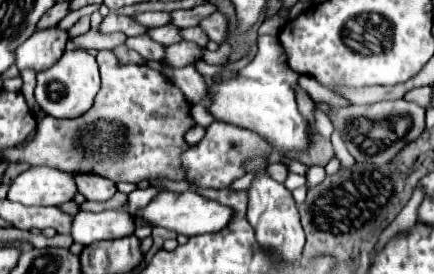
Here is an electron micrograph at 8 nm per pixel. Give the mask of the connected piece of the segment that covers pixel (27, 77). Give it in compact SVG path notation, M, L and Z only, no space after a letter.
M23 70L23 72L21 72L21 80L23 80L23 88L21 88L21 92L25 94L25 102L29 104L31 112L37 114L41 108L37 106L35 96L33 96L33 90L35 90L35 70Z

